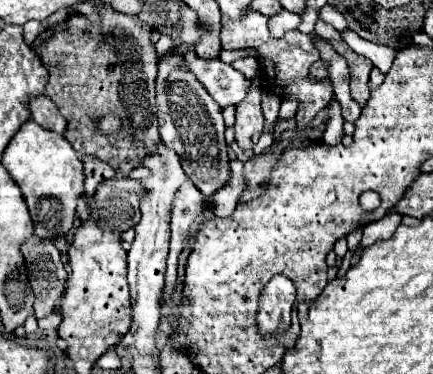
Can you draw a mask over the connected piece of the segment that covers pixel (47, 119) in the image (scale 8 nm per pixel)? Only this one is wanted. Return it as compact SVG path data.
M48 96L32 98L30 100L30 112L32 112L32 120L38 122L42 128L52 130L56 134L64 134L66 120L64 120L64 116L58 112L56 104Z

